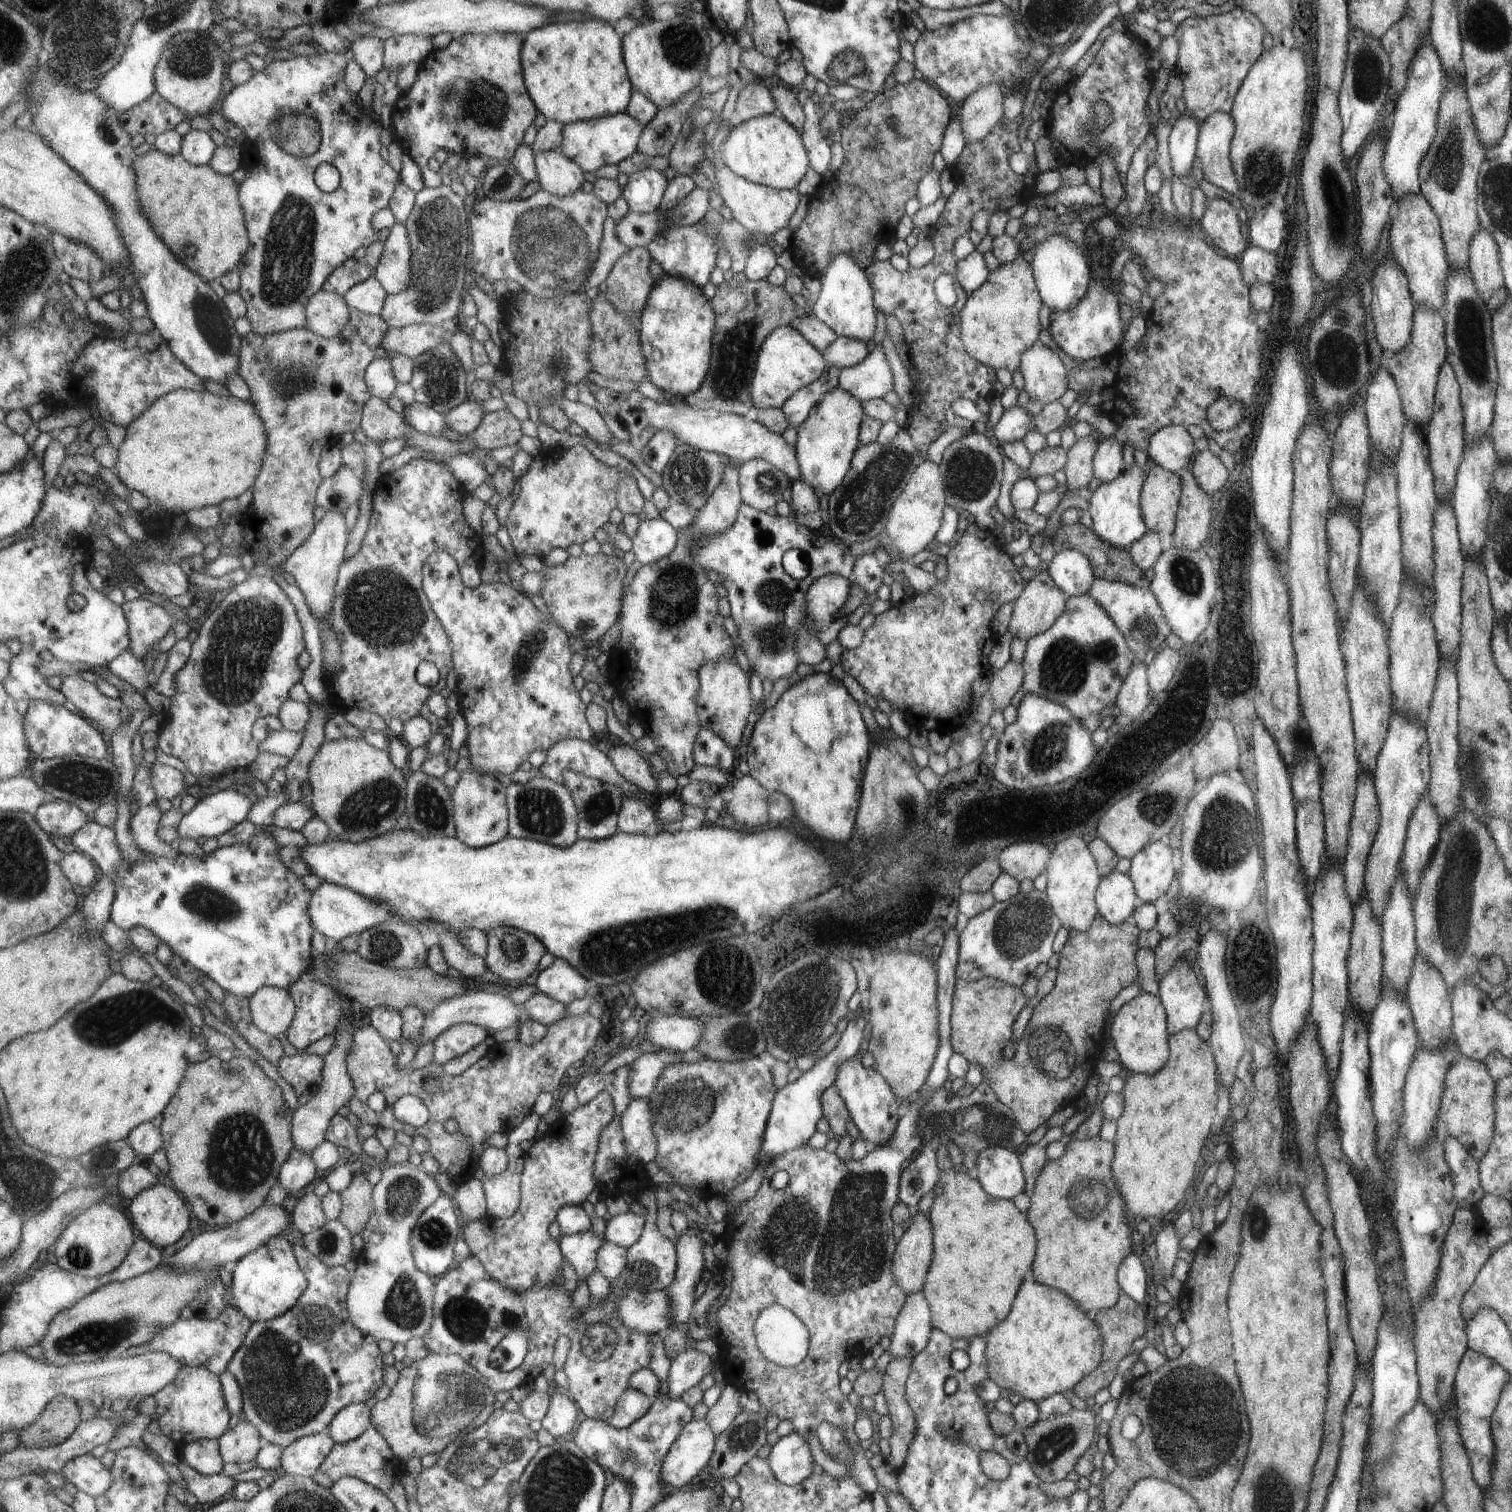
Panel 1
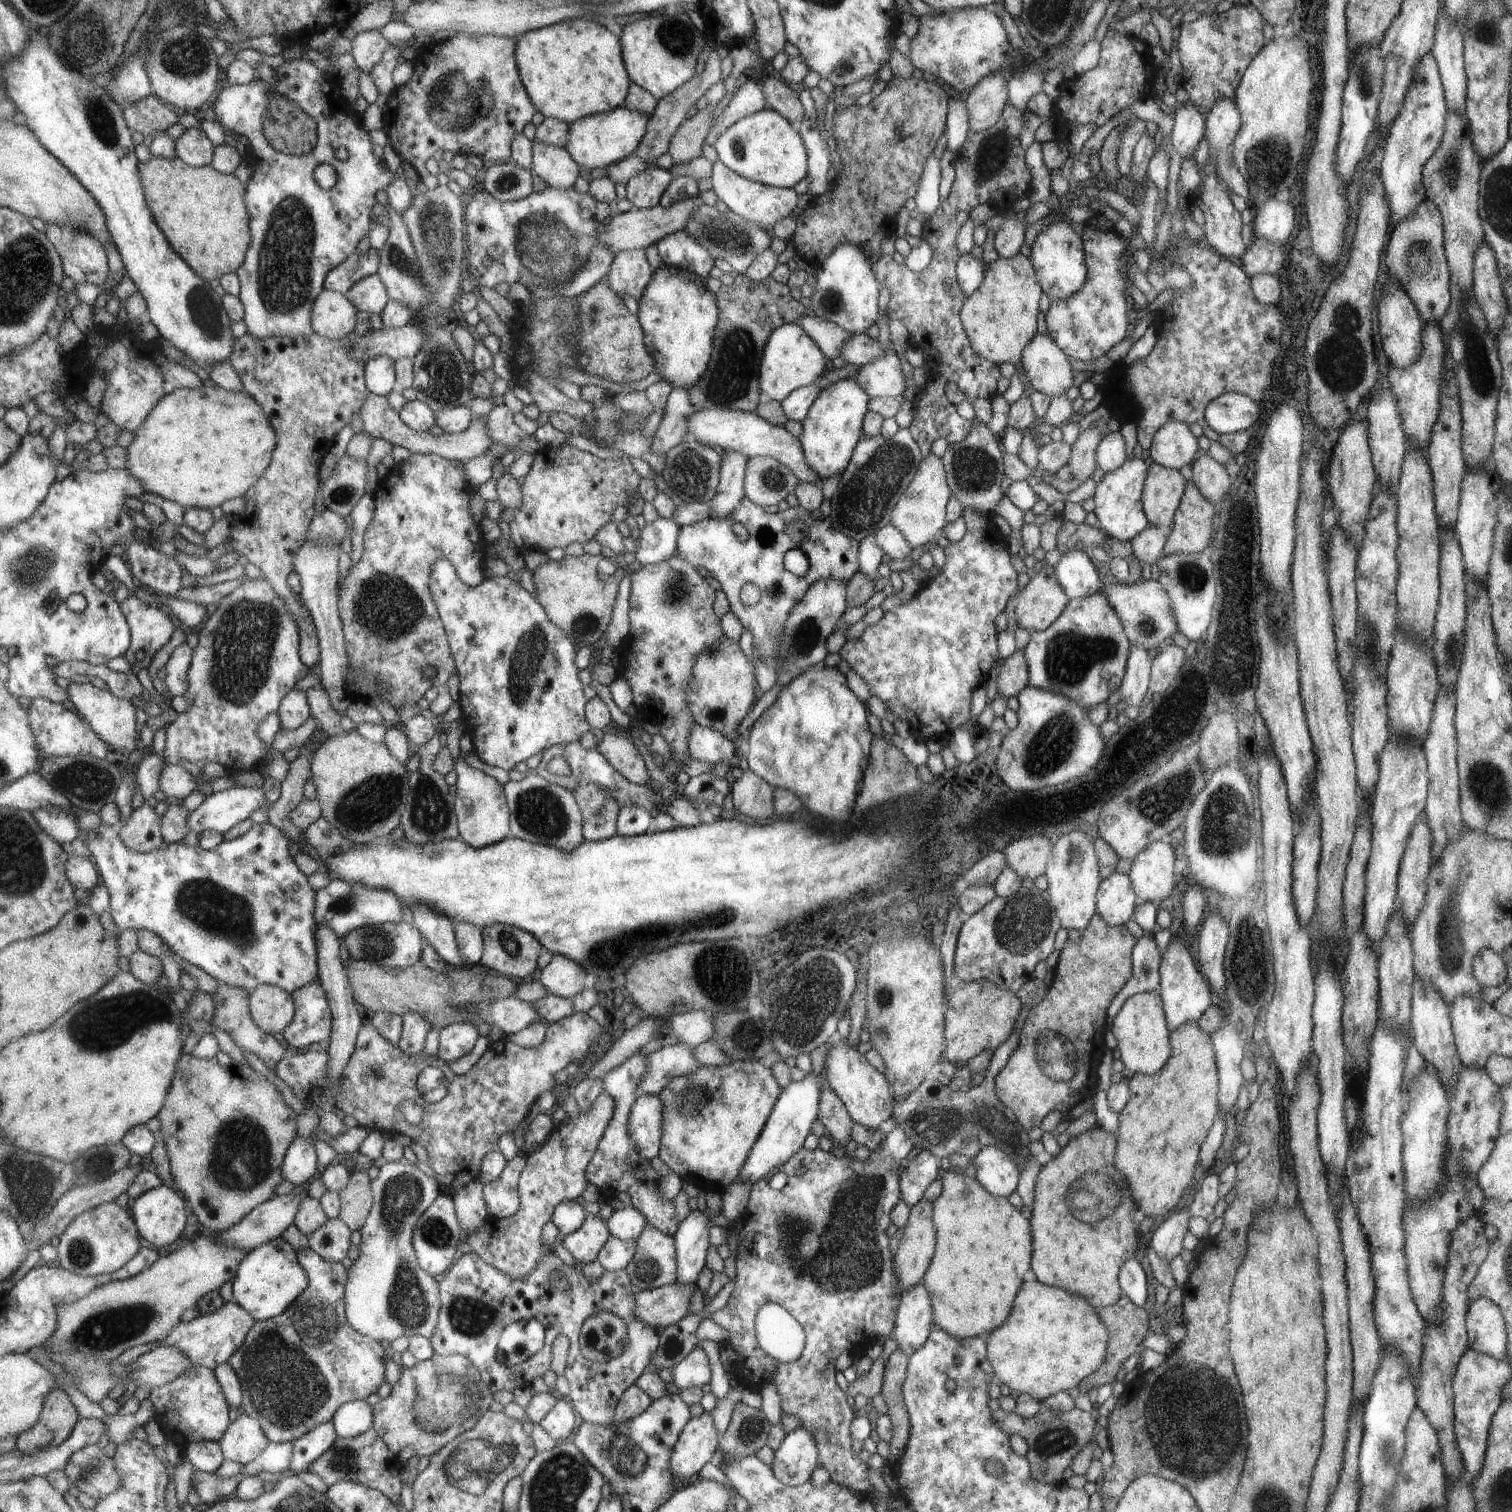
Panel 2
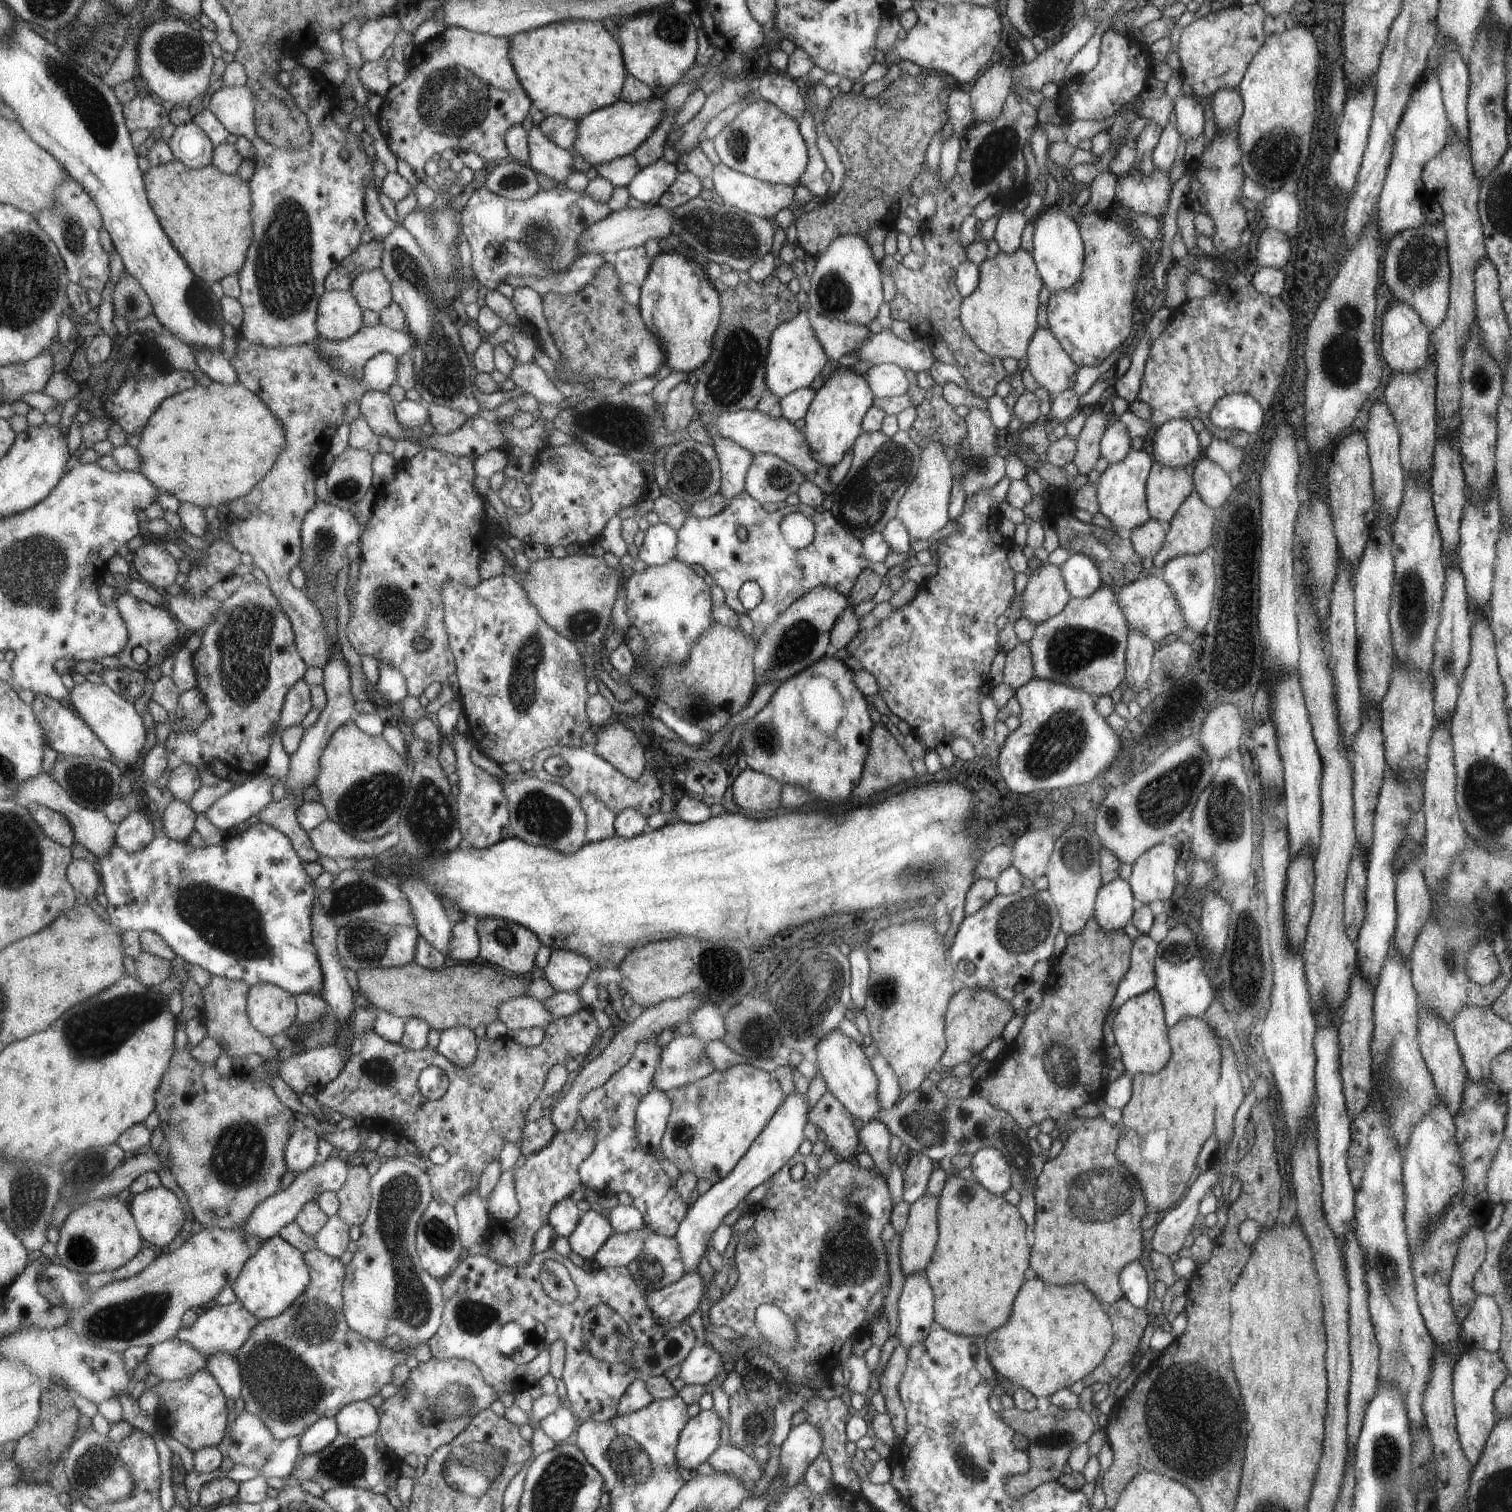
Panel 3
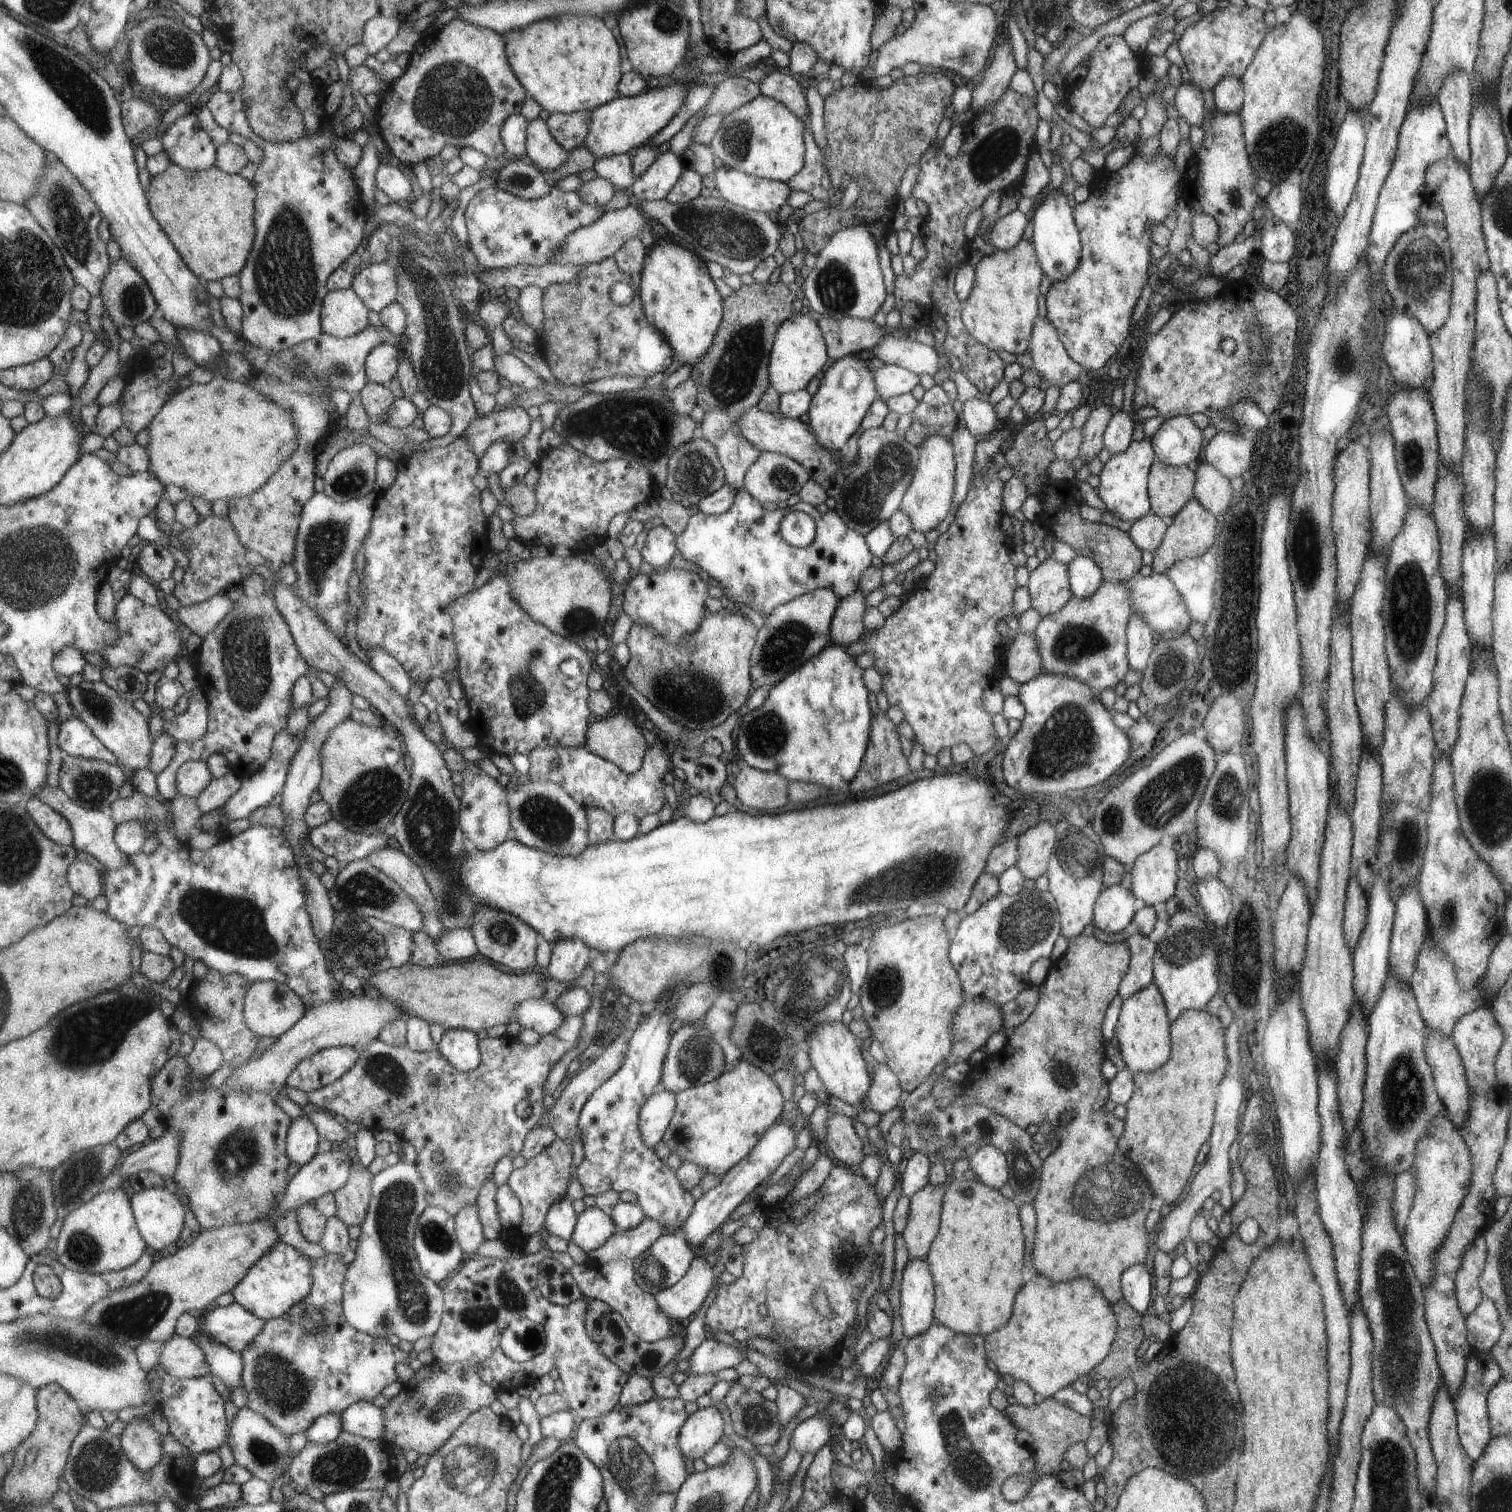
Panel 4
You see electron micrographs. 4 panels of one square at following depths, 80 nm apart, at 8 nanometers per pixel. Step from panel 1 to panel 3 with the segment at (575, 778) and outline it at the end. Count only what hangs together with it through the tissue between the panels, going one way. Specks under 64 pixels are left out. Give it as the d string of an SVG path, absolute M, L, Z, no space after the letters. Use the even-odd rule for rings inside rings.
M597 794L583 796L580 804L588 817L588 841L601 841L616 836L617 814Z

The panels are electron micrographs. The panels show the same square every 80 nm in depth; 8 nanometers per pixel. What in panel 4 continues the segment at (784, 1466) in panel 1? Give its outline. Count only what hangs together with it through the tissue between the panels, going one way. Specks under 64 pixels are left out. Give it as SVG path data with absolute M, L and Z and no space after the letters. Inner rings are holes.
M816 1412L811 1417L797 1423L792 1430L789 1447L794 1448L801 1455L805 1452L815 1454L818 1448L829 1442L833 1433L832 1422Z

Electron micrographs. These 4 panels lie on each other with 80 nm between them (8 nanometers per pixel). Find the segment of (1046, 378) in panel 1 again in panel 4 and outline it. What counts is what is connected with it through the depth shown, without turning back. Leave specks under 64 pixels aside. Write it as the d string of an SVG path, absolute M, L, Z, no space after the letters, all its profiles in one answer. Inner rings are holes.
M1036 316L1027 350L1032 366L1049 385L1061 388L1078 378L1084 369L1066 353L1053 325L1045 317Z

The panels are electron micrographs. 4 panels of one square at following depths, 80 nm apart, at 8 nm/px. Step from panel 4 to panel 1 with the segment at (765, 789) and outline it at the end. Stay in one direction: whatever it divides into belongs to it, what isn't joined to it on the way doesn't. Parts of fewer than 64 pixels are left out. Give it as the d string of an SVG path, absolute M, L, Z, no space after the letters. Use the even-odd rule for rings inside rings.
M749 774L728 785L727 813L745 826L767 822L769 792Z

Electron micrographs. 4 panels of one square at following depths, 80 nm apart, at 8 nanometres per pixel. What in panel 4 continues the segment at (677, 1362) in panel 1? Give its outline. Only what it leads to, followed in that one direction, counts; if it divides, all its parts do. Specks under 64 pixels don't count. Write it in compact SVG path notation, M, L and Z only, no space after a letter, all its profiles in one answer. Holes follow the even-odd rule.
M703 1339L687 1359L687 1375L707 1375L722 1368L735 1368L745 1360L741 1351L715 1339Z

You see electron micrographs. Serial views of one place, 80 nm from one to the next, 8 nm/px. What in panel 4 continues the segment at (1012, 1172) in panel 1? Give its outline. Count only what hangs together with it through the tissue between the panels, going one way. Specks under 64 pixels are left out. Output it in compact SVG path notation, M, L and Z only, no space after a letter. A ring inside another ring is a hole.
M995 1145L978 1146L967 1160L969 1168L983 1184L999 1189L1008 1182L1010 1162Z

